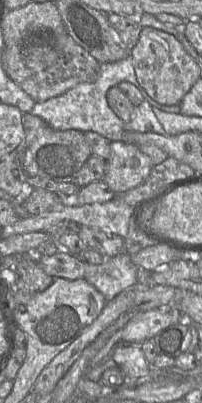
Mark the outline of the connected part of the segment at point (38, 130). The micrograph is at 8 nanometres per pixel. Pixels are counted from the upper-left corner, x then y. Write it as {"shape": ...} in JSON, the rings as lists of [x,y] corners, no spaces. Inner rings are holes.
{"shape":[[[30,112],[22,115],[26,149],[24,167],[30,176],[56,182],[74,182],[77,172],[92,155],[85,133],[79,130],[55,130],[42,118]]]}

